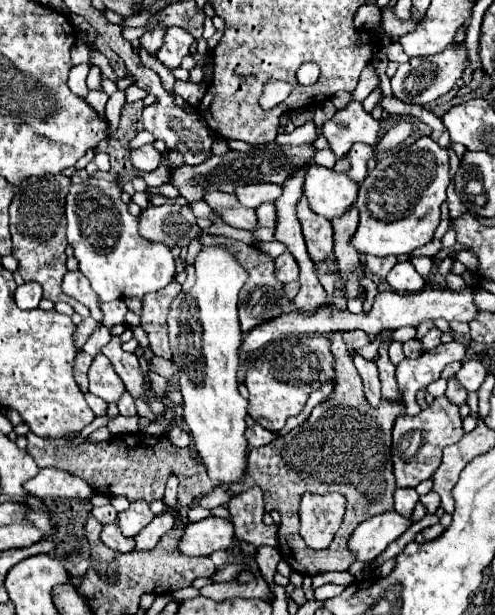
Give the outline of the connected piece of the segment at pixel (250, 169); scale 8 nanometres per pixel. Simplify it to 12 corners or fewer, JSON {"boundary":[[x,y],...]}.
{"boundary":[[268,143],[174,167],[168,183],[192,205],[208,191],[282,185],[316,149]]}

